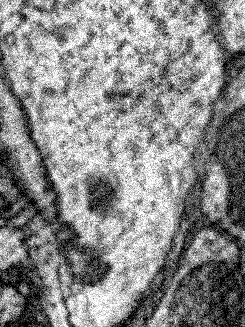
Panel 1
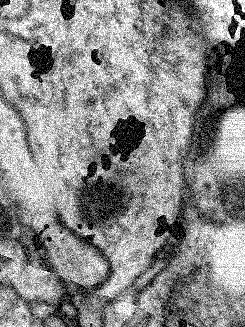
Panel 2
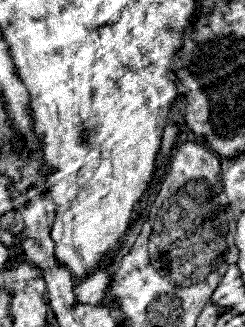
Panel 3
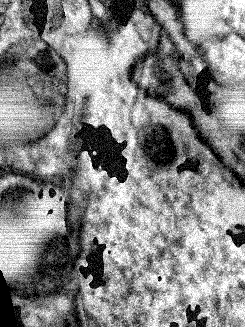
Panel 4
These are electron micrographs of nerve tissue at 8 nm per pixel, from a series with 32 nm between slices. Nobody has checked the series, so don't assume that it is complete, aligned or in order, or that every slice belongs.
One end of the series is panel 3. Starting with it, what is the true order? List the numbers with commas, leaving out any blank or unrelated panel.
3, 1, 4, 2

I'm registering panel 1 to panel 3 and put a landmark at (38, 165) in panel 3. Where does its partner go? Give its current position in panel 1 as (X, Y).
(48, 224)

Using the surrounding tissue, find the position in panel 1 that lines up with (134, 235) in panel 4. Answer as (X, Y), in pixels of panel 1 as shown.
(149, 115)

